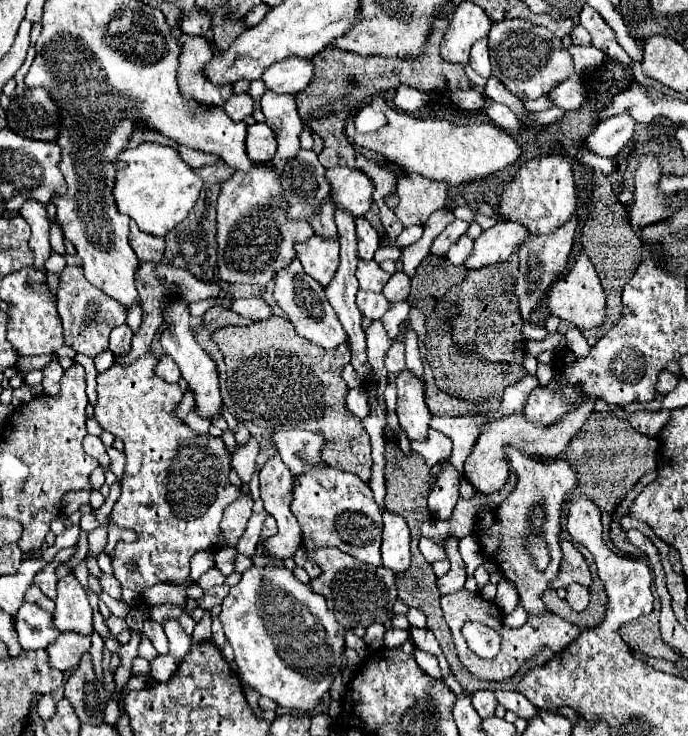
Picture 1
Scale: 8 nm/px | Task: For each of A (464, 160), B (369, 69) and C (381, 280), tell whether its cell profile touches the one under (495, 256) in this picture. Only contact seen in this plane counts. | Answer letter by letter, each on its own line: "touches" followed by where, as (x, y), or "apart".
A: apart
B: apart
C: apart

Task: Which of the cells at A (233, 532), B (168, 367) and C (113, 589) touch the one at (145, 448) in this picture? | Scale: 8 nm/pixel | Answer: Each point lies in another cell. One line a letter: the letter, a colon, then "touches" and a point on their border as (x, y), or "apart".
A: touches (223, 515)
B: touches (160, 376)
C: touches (118, 580)

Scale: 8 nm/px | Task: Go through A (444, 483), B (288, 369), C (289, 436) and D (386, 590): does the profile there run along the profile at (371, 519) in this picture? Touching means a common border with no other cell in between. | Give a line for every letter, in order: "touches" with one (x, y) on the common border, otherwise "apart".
A: apart
B: touches (347, 472)
C: touches (310, 469)
D: touches (347, 553)

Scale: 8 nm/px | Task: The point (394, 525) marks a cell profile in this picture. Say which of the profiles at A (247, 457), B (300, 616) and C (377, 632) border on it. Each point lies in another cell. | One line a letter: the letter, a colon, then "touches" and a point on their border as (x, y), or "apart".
A: apart
B: apart
C: apart

